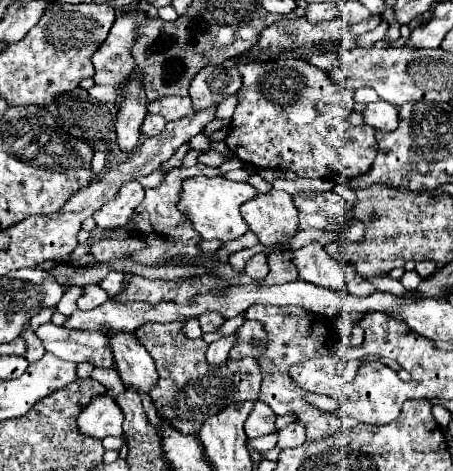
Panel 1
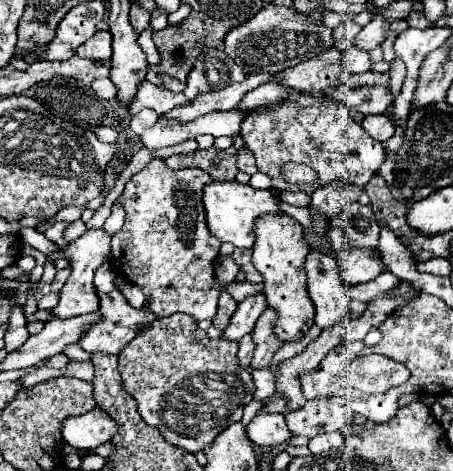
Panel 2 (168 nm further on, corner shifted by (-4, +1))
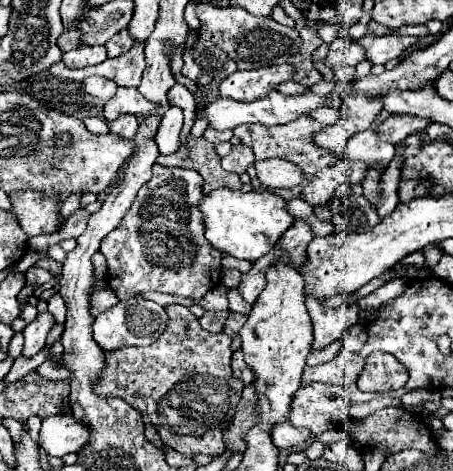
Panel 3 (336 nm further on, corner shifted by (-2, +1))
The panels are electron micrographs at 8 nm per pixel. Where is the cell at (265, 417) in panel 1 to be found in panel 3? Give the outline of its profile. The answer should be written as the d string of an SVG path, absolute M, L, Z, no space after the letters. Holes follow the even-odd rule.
M289 421L275 423L271 429L271 439L277 449L293 449L293 447L301 445L303 441L307 441L309 437L311 437L311 431L291 427Z

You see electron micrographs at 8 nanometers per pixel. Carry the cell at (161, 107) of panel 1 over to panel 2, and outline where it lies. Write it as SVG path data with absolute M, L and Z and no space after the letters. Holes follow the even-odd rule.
M147 79L139 83L137 87L137 93L135 97L131 99L131 103L127 105L127 111L131 115L139 113L141 109L149 107L153 111L157 111L159 115L165 115L167 111L179 107L179 105L187 105L187 97L183 93L173 93L173 91L167 91L159 85L153 85L149 83Z

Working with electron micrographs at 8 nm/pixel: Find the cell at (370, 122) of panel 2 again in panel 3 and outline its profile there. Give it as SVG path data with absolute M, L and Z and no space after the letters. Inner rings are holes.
M373 129L355 133L355 137L351 137L351 141L347 143L347 149L345 149L347 159L359 159L367 167L371 167L373 163L387 165L393 155L395 155L395 147L391 143L383 141L383 137L379 137L379 133L375 133Z

